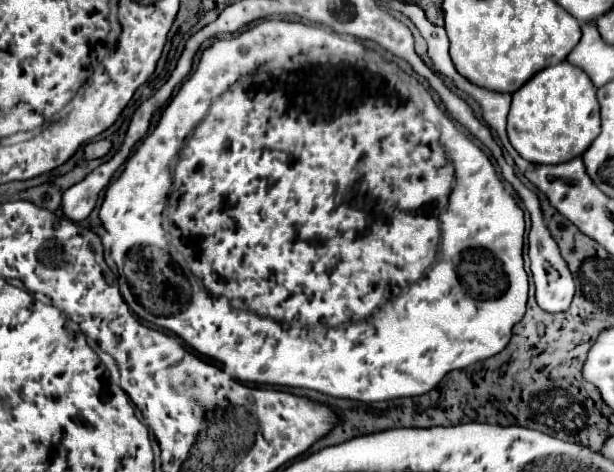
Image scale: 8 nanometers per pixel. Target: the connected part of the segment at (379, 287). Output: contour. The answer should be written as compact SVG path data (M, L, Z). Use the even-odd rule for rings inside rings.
M264 19L264 21L260 21L260 23L258 23L258 25L254 25L254 27L250 27L250 29L246 29L246 31L242 31L242 33L238 33L238 35L232 35L232 37L228 37L228 39L216 39L216 41L214 41L214 43L212 43L212 45L210 45L210 47L206 47L206 49L204 49L204 51L202 51L202 55L200 55L200 59L198 59L198 65L196 65L196 69L194 69L194 71L192 71L192 73L190 73L190 75L188 75L188 77L186 77L186 81L184 81L184 83L182 83L182 85L180 85L180 89L178 89L178 91L176 91L176 95L174 95L174 97L172 97L172 99L170 99L170 101L168 101L168 105L166 105L166 107L164 107L164 111L162 111L162 115L160 115L160 121L158 121L158 125L156 125L156 127L154 127L154 131L152 131L152 133L148 133L148 135L146 135L146 139L142 139L142 143L140 143L140 145L138 145L138 149L136 149L136 151L134 151L134 153L132 153L132 155L130 155L130 157L128 157L128 161L126 161L126 163L124 163L124 169L122 169L122 173L120 173L120 175L118 175L118 177L116 177L116 179L114 179L114 181L112 181L112 183L110 183L110 185L108 185L108 187L106 187L106 191L104 191L104 201L102 201L102 207L100 207L100 211L98 211L98 217L100 217L100 221L102 221L102 227L104 227L104 229L106 229L106 231L108 231L108 235L110 235L110 237L112 237L112 247L110 247L110 255L112 255L112 259L114 259L114 261L115 261L115 263L116 263L116 265L117 265L117 266L118 266L118 272L119 272L119 277L118 277L118 284L119 284L119 288L120 288L120 290L122 290L122 289L125 289L125 288L128 288L128 289L130 289L130 285L128 285L128 281L126 281L126 279L124 279L124 276L123 276L123 273L122 273L122 272L123 272L123 267L124 267L124 264L126 264L126 261L127 261L127 260L128 260L128 261L129 261L129 260L130 260L130 254L127 254L127 253L128 253L128 252L129 252L129 251L130 251L130 250L131 250L131 249L134 249L134 247L146 247L146 246L153 246L153 247L154 247L154 246L157 246L157 247L160 247L160 248L161 248L161 249L162 249L162 247L166 247L166 243L168 243L168 245L172 245L172 249L176 249L176 251L178 251L178 253L180 253L180 255L182 255L182 257L184 257L184 261L188 261L188 267L190 267L190 269L192 269L192 273L196 273L196 279L198 279L198 283L196 283L196 285L194 285L194 281L192 281L192 279L190 279L190 277L188 277L188 275L186 275L186 271L184 271L184 269L174 269L174 273L164 273L164 279L162 279L162 283L156 283L156 285L148 285L148 289L142 289L142 291L132 291L132 289L130 289L130 293L132 293L132 295L134 295L134 303L132 303L132 305L136 305L136 307L134 307L134 309L136 309L136 311L134 311L134 313L136 313L136 315L138 315L138 317L140 317L140 319L144 319L144 321L148 321L148 323L152 323L152 325L156 325L156 327L160 327L160 329L168 329L168 331L172 331L172 333L174 333L174 335L178 335L178 337L180 337L180 339L182 339L182 341L184 341L184 343L186 343L186 345L188 345L188 347L192 347L192 349L194 349L194 351L196 351L196 353L200 353L200 355L202 355L202 357L206 357L206 359L212 359L212 361L216 361L216 363L220 363L220 365L222 365L222 369L226 369L226 371L228 371L228 373L230 373L230 377L234 377L234 379L238 379L238 381L242 381L242 383L260 383L260 385L274 385L274 387L292 387L292 389L312 389L312 391L318 391L318 393L324 393L324 395L328 395L328 397L336 397L336 399L352 399L352 401L362 401L362 403L378 403L378 401L390 401L390 399L400 399L400 397L416 397L416 395L424 395L424 393L428 393L428 391L432 391L432 389L434 389L434 387L436 387L436 385L438 385L438 383L440 383L440 381L442 381L442 377L444 377L444 375L446 375L446 373L450 373L450 371L454 371L454 369L464 369L464 367L468 367L468 365L472 365L472 363L478 363L478 361L484 361L484 359L488 359L488 357L492 357L492 355L496 355L496 353L500 353L500 351L502 351L502 349L504 349L504 347L506 347L506 345L508 345L508 341L510 341L510 331L512 331L512 327L514 327L514 325L516 325L516 323L518 323L518 321L520 321L520 319L522 319L522 317L524 317L524 311L526 311L526 299L528 299L528 290L529 290L529 279L528 279L528 275L526 275L526 271L524 271L524 261L522 261L522 239L524 239L524 213L522 213L522 209L520 209L520 207L518 207L518 205L516 205L516 201L514 201L514 199L512 199L512 197L510 197L510 195L508 195L508 193L506 193L506 189L504 189L504 185L502 185L502 181L500 181L500 179L498 179L498 175L496 175L496 171L494 171L494 167L492 167L492 163L490 163L490 159L488 159L488 157L486 157L486 155L484 155L484 153L482 153L482 149L480 149L480 147L476 147L476 145L474 145L474 143L472 143L472 141L470 141L470 139L468 139L468 137L466 137L466 135L464 135L464 133L462 133L462 131L460 131L460 129L458 129L458 127L456 127L456 125L454 125L454 123L452 123L452 121L450 121L450 119L448 119L448 115L447 115L447 114L446 114L446 113L445 113L445 111L444 111L444 110L443 110L443 109L442 109L442 108L440 108L440 107L439 107L439 106L438 106L438 105L437 105L437 104L436 104L436 103L435 103L435 101L434 101L434 100L433 100L433 99L432 99L432 97L431 97L431 96L430 96L430 93L429 93L429 92L428 92L428 91L427 91L427 90L426 90L426 89L425 89L425 88L424 88L424 87L423 87L423 85L422 85L422 84L421 84L421 83L420 83L420 82L418 82L418 80L417 80L417 79L416 79L416 78L414 78L414 77L411 77L411 76L410 76L410 75L408 75L408 74L407 74L407 73L405 73L405 72L403 72L403 71L402 71L402 70L401 70L401 69L400 69L400 67L398 67L398 65L396 65L396 63L395 63L395 62L392 62L392 61L396 61L396 58L399 58L399 59L402 59L402 57L396 57L396 55L392 55L392 53L390 53L390 51L386 51L386 49L384 49L384 47L380 47L380 45L378 45L378 43L376 43L376 41L372 41L372 39L358 39L358 37L354 37L354 35L348 35L348 34L338 34L338 33L335 33L335 32L334 32L334 30L333 30L333 29L331 29L331 30L330 30L330 29L329 29L329 28L327 28L327 27L325 27L325 28L324 28L324 27L323 27L323 28L322 28L322 27L318 27L318 28L316 28L316 27L314 27L314 25L307 25L307 24L304 24L304 23L302 23L302 22L290 22L290 21L285 21L285 20L282 20L282 19ZM291 72L293 72L293 81L292 81L292 79L286 79L286 83L284 83L284 87L286 87L286 93L274 93L274 87L276 87L276 83L278 83L278 81L276 81L276 73L278 73L278 77L280 77L280 75L282 75L282 74L287 74L287 73L291 73ZM320 73L324 73L324 83L318 83L318 75L320 75ZM438 253L442 253L442 261L436 261L436 255L438 255Z

